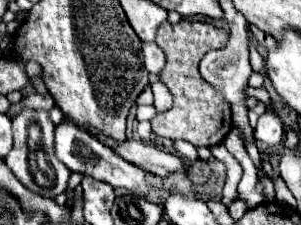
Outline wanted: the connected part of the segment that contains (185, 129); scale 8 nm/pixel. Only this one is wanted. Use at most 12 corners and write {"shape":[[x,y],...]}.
{"shape":[[164,22],[160,80],[174,106],[152,132],[196,148],[232,130],[228,104],[198,72],[228,32],[208,22]]}

